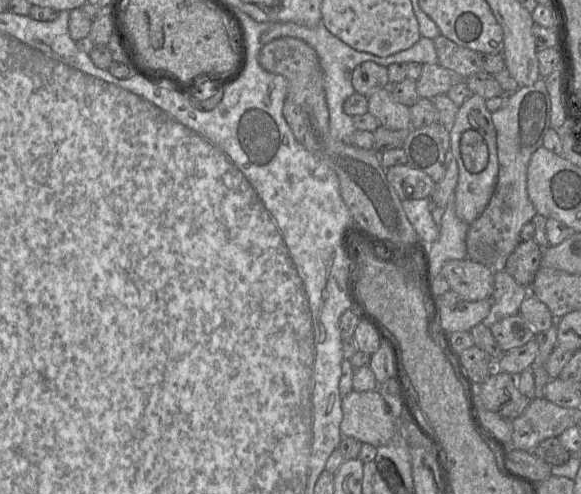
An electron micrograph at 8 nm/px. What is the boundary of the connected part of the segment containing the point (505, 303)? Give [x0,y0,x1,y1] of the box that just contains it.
[482,270,529,328]

